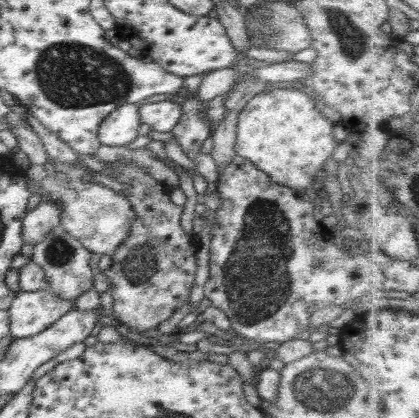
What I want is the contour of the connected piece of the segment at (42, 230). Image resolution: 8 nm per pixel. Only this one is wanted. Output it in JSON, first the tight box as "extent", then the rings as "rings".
{"extent":[22,200,61,245],"rings":[[[41,200],[36,209],[26,212],[22,219],[22,242],[38,245],[46,233],[60,224],[60,215],[61,205],[56,201]]]}

